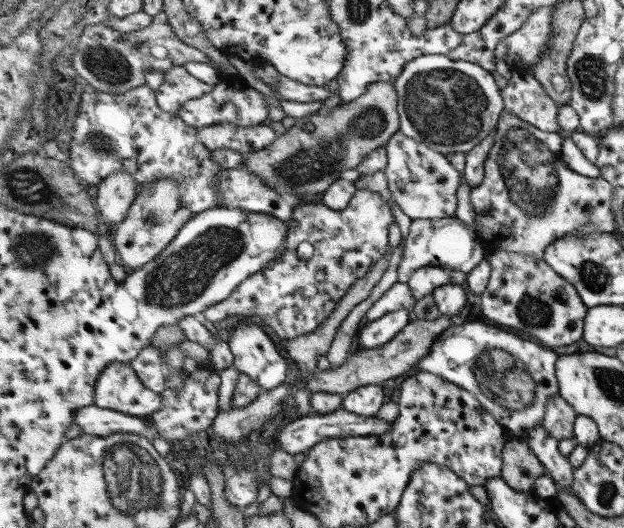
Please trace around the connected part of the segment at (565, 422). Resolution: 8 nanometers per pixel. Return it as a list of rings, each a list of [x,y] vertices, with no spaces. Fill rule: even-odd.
[[[559,394],[554,395],[546,404],[543,429],[557,440],[570,437],[575,416],[573,408]]]

